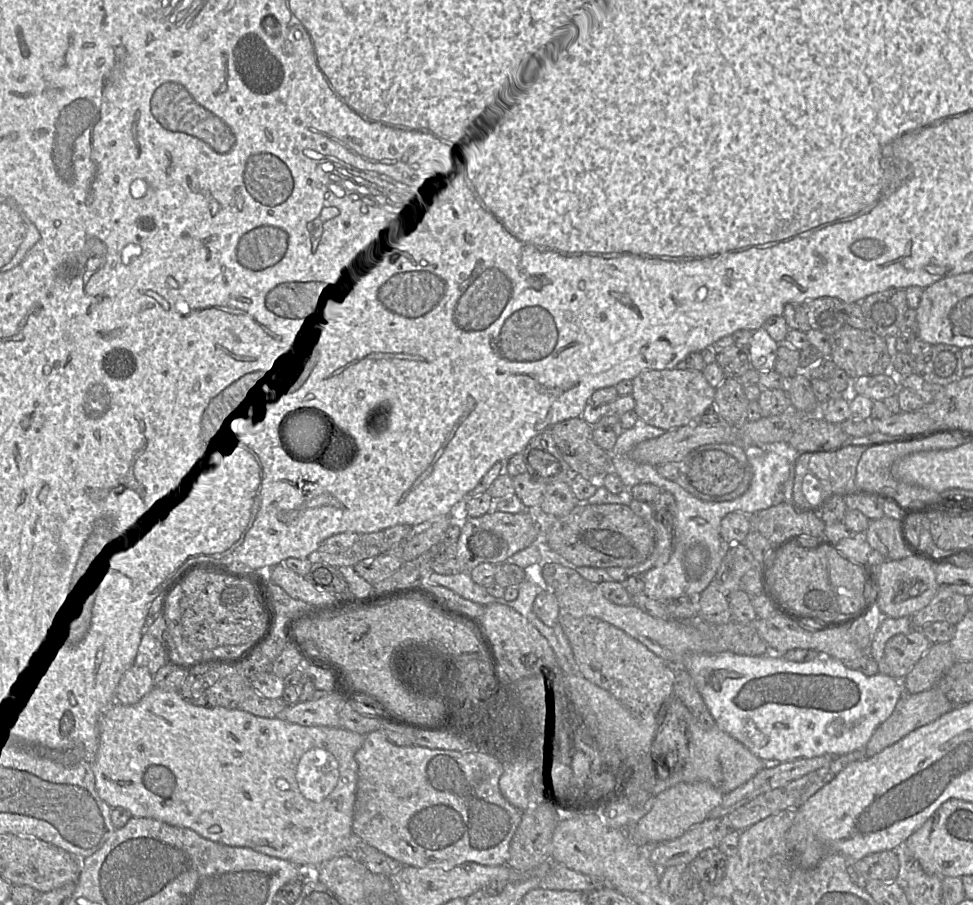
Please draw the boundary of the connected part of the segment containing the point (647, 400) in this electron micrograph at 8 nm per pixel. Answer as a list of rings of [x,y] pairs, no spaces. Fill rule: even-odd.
[[[677,368],[649,370],[637,375],[632,382],[631,395],[635,400],[634,411],[638,418],[665,431],[699,423],[705,409],[714,405],[716,389],[708,383],[702,371]]]

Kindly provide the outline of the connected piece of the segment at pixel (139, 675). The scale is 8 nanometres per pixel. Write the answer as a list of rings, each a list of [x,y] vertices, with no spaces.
[[[133,665],[121,676],[115,700],[124,705],[138,702],[154,687],[153,674],[146,666]]]

